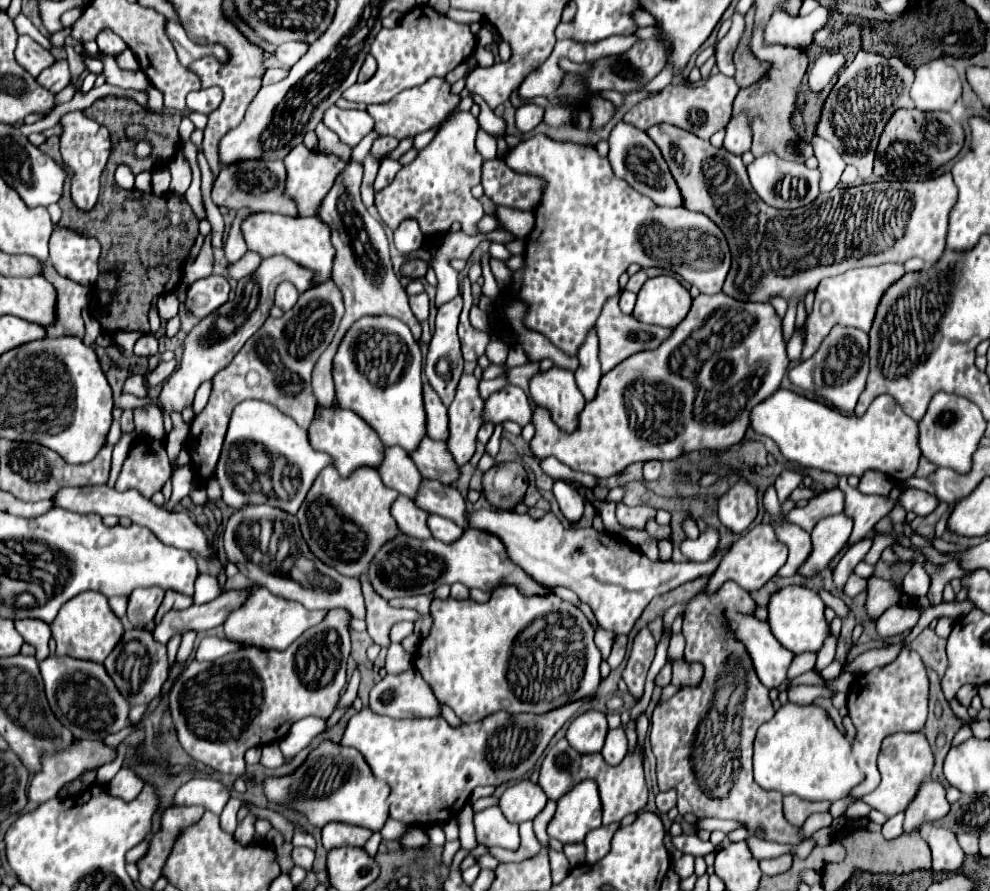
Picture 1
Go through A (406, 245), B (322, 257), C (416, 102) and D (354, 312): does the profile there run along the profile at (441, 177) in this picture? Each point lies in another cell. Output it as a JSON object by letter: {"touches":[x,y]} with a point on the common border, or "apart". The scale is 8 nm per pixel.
{"A":{"touches":[417,222]},"B":"apart","C":{"touches":[445,118]},"D":{"touches":[381,222]}}

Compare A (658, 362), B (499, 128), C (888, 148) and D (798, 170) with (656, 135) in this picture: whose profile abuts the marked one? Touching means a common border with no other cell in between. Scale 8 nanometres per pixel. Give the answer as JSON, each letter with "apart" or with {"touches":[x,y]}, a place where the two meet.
{"A":{"touches":[743,301]},"B":"apart","C":{"touches":[907,181]},"D":{"touches":[769,204]}}

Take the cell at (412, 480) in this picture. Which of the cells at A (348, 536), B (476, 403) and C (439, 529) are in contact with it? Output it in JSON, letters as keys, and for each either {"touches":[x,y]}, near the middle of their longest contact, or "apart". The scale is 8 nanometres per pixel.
{"A":{"touches":[385,485]},"B":"apart","C":"apart"}

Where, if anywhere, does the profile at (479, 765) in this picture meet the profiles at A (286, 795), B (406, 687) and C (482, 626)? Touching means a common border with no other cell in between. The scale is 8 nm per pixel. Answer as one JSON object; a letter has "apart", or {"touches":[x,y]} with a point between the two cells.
{"A":{"touches":[361,752]},"B":{"touches":[402,718]},"C":{"touches":[522,712]}}

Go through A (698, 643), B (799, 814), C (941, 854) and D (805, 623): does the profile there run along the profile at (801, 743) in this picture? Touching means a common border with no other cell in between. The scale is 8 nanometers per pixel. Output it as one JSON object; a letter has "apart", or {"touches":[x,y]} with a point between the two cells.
{"A":{"touches":[752,761]},"B":{"touches":[807,799]},"C":"apart","D":"apart"}

